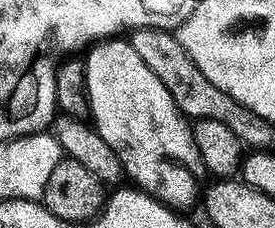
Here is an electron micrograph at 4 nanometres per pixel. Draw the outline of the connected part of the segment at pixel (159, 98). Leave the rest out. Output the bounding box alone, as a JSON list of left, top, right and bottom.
[82,40,205,212]

